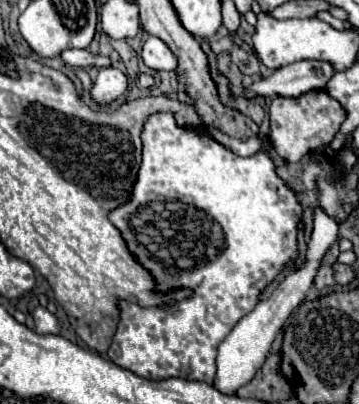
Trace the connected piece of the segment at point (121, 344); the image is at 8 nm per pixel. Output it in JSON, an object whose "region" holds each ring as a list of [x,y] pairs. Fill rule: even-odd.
{"region":[[[157,111],[153,115],[149,115],[149,119],[143,123],[143,131],[141,131],[141,143],[143,143],[143,159],[141,159],[141,167],[137,173],[137,181],[131,189],[131,197],[127,199],[127,203],[115,207],[113,211],[109,211],[109,221],[121,231],[127,249],[131,251],[131,255],[135,257],[135,261],[147,269],[155,281],[155,291],[159,291],[161,295],[169,295],[177,289],[189,289],[191,295],[183,301],[167,301],[163,305],[157,307],[141,307],[137,303],[125,301],[121,299],[117,303],[119,307],[119,325],[117,331],[113,335],[113,341],[109,345],[109,359],[113,363],[117,363],[119,367],[125,367],[129,371],[133,371],[139,377],[145,379],[171,379],[171,377],[179,377],[179,379],[187,379],[187,381],[203,381],[213,385],[215,381],[215,357],[217,357],[217,347],[219,343],[227,337],[227,333],[237,325],[237,321],[241,317],[245,317],[249,311],[253,311],[253,307],[259,301],[259,293],[279,275],[279,271],[283,267],[289,267],[295,253],[297,253],[297,225],[301,221],[301,205],[295,199],[295,193],[277,177],[275,173],[275,165],[273,161],[263,153],[255,153],[251,157],[239,157],[235,155],[231,149],[227,149],[225,145],[221,145],[219,141],[215,141],[205,127],[181,127],[175,121],[175,115],[171,111]]]}

